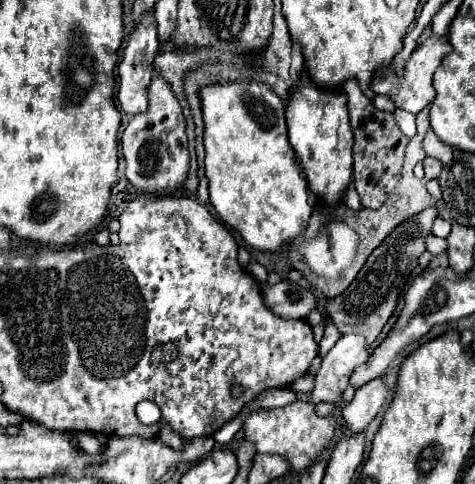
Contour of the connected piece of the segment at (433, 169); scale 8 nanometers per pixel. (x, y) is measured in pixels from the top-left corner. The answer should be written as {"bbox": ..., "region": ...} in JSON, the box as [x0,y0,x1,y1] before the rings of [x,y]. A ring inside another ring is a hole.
{"bbox":[423,156,443,180],"region":[[[425,156],[423,166],[425,166],[425,178],[427,178],[427,180],[437,178],[437,176],[439,176],[439,172],[443,170],[443,164],[441,164],[439,160],[435,160],[435,158],[429,158],[429,156]]]}

